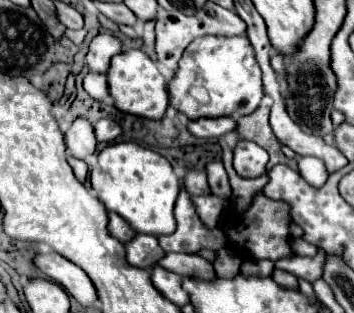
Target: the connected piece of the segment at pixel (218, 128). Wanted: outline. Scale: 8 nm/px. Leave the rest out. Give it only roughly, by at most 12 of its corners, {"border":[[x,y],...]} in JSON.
{"border":[[199,118],[189,122],[197,138],[219,138],[237,130],[237,120]]}

